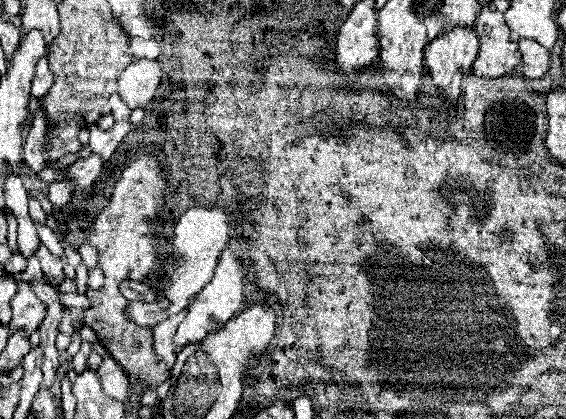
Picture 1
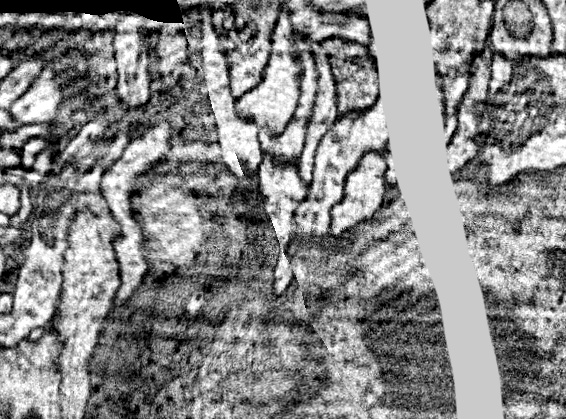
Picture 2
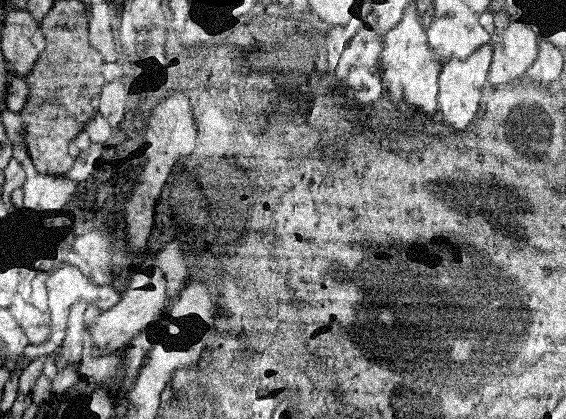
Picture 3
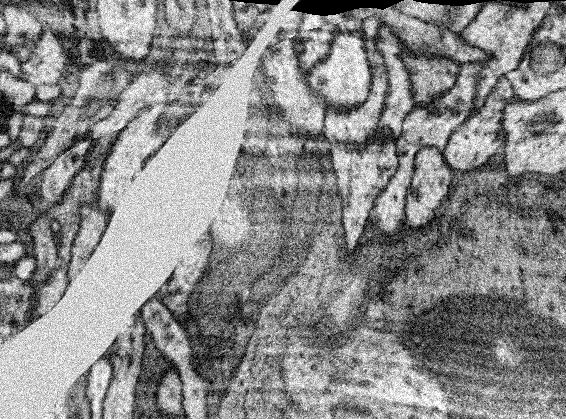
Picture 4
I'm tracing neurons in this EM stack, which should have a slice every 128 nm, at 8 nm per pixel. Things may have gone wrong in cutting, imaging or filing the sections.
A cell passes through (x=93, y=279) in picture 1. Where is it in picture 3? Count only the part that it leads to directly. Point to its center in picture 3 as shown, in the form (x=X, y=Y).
(x=73, y=344)

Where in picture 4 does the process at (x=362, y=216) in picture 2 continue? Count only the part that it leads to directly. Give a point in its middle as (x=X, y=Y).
(x=430, y=184)

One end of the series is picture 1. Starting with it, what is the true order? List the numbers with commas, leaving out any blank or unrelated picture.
1, 3, 4, 2

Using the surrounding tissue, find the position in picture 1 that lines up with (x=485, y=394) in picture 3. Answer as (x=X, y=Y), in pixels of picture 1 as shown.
(x=492, y=418)

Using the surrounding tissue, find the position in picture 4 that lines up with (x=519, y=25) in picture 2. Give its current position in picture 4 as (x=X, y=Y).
(x=550, y=61)

